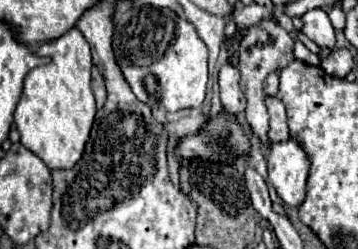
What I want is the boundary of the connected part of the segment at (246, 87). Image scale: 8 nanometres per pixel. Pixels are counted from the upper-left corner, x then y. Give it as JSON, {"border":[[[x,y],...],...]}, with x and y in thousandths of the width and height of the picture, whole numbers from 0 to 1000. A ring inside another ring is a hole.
{"border":[[[732,84],[709,108],[693,116],[693,141],[670,165],[670,197],[665,197],[665,221],[670,221],[670,301],[676,301],[676,365],[687,382],[687,406],[693,406],[693,430],[687,430],[687,486],[693,502],[704,510],[704,534],[737,574],[737,582],[754,582],[754,558],[749,558],[749,446],[743,446],[743,422],[737,422],[737,365],[732,365],[732,325],[743,317],[749,293],[760,285],[777,285],[788,269],[799,269],[804,253],[821,245],[821,221],[816,221],[816,197],[821,197],[821,157],[804,141],[804,124],[793,124],[782,100],[760,92],[760,84]]]}

